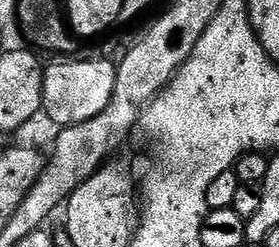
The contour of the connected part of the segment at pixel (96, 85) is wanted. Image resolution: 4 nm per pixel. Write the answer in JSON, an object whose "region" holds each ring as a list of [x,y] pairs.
{"region":[[[61,58],[58,64],[48,65],[45,68],[45,77],[43,78],[43,102],[41,107],[44,115],[49,115],[49,120],[57,124],[58,129],[70,128],[72,124],[87,122],[103,110],[107,110],[107,102],[111,102],[111,94],[115,90],[117,81],[117,64],[109,60],[69,60],[73,58]]]}

